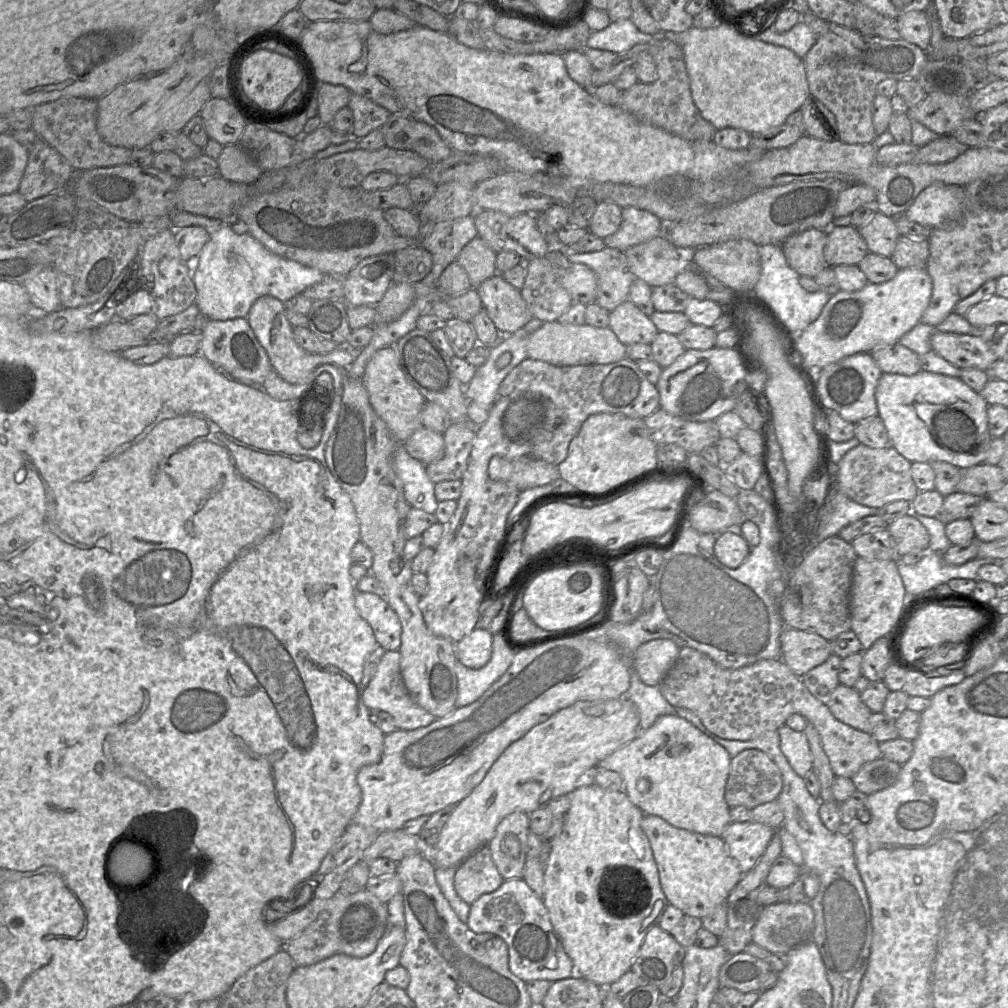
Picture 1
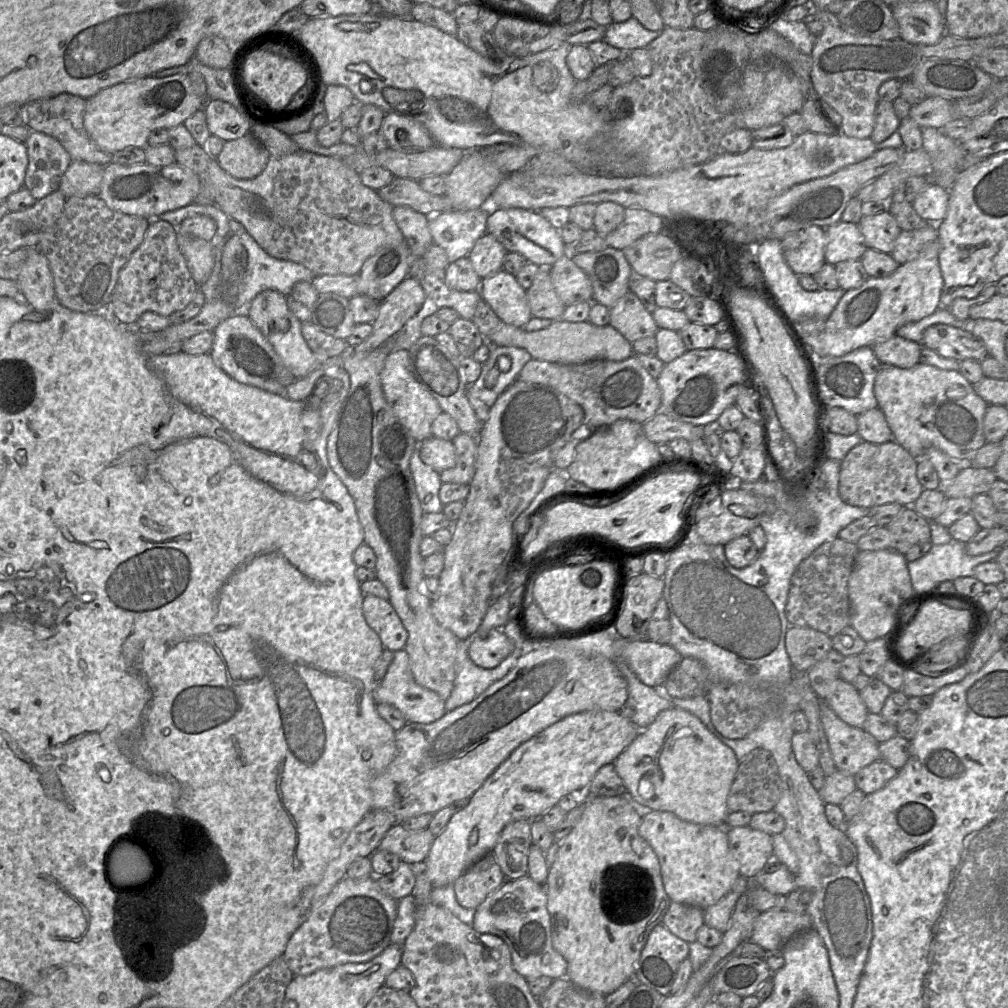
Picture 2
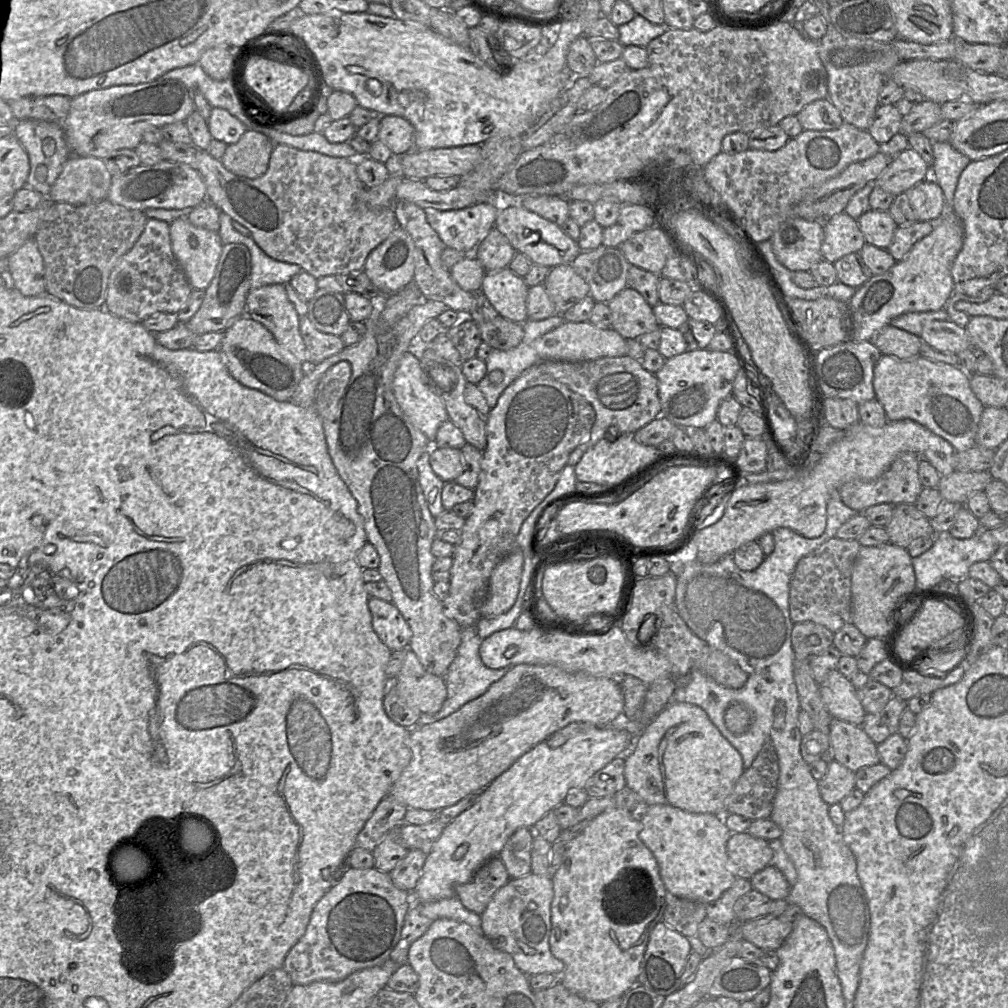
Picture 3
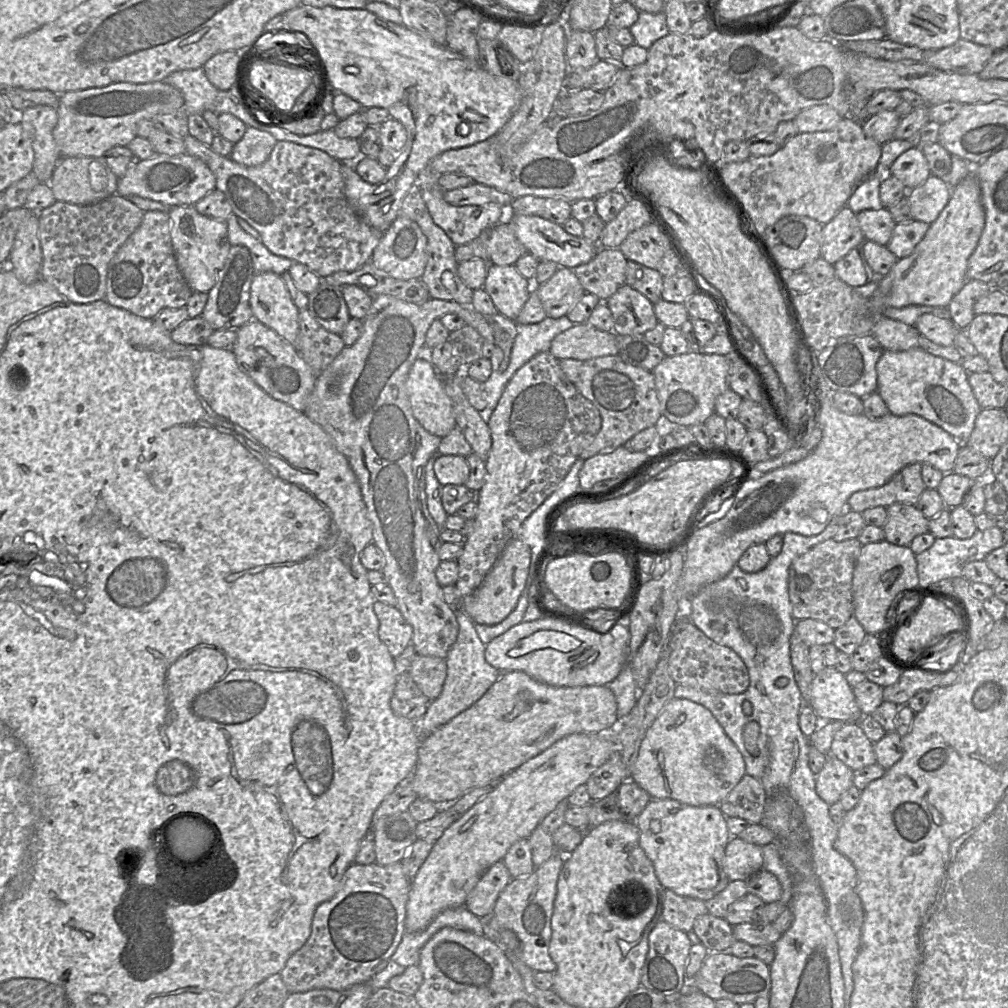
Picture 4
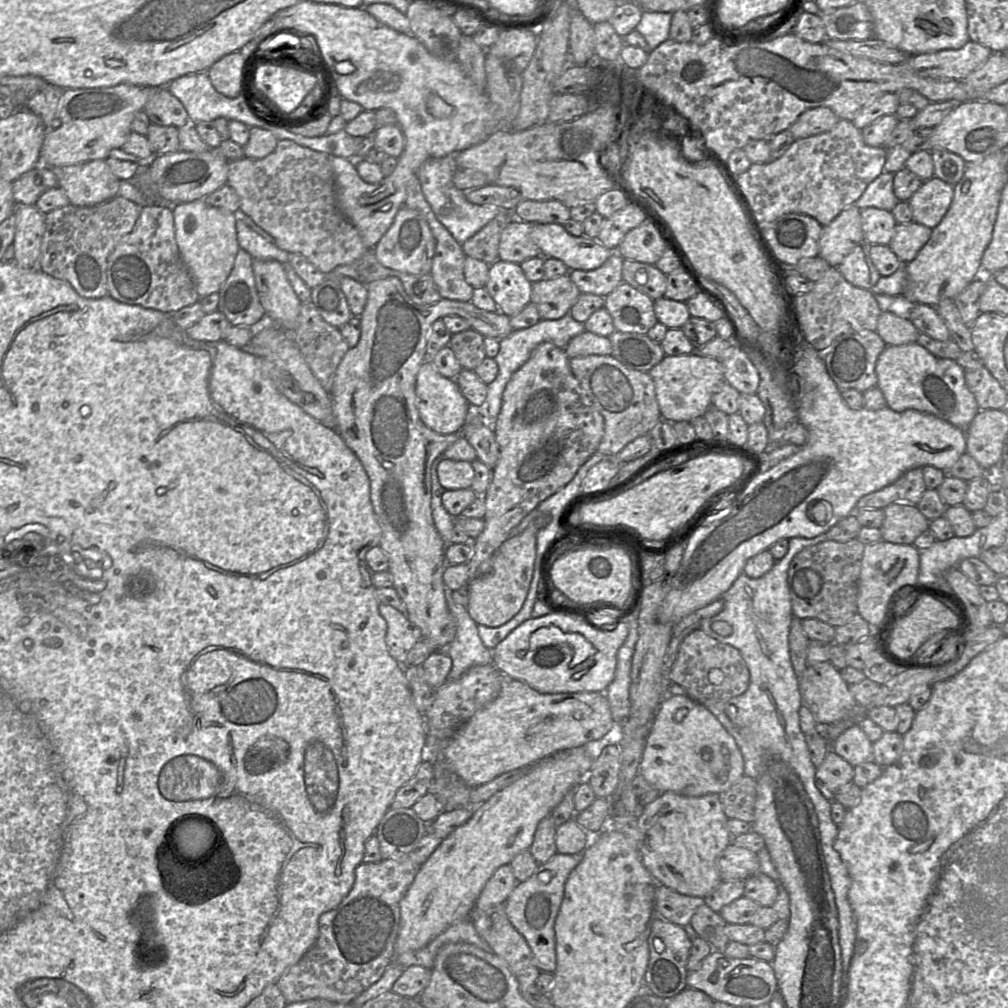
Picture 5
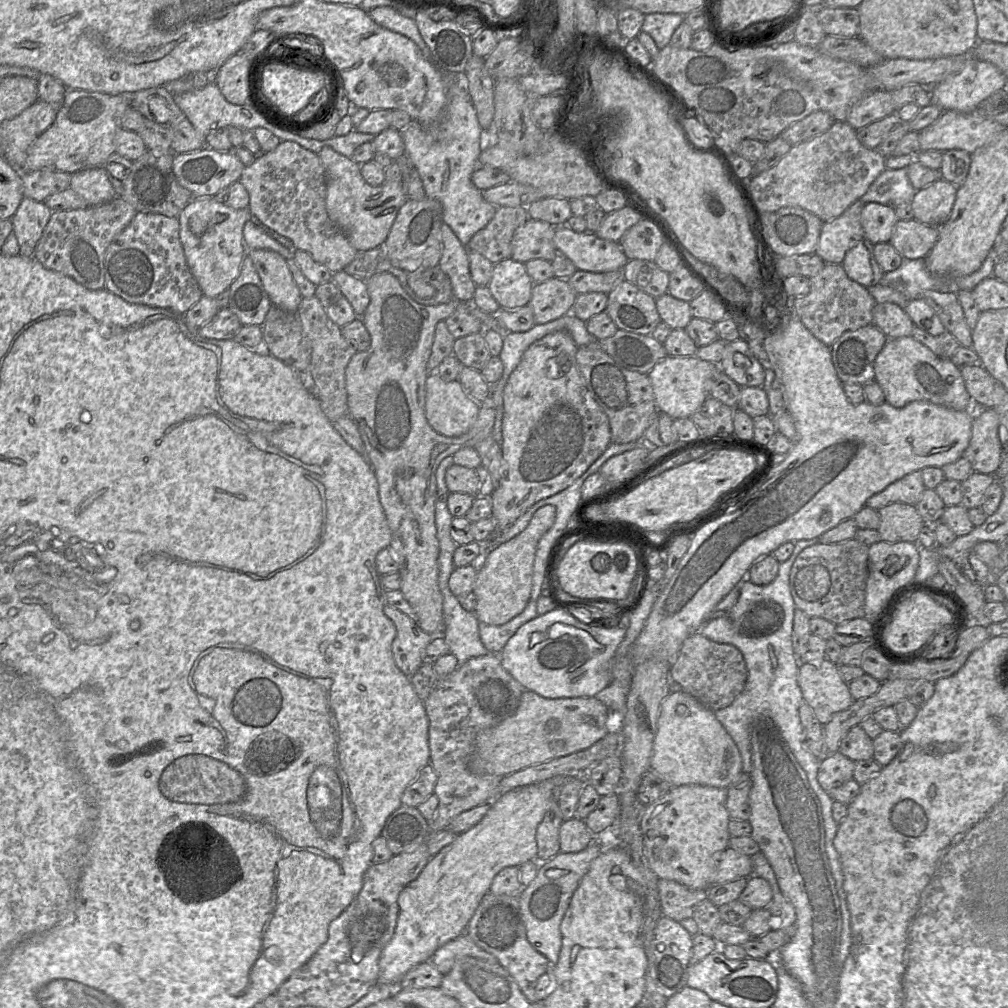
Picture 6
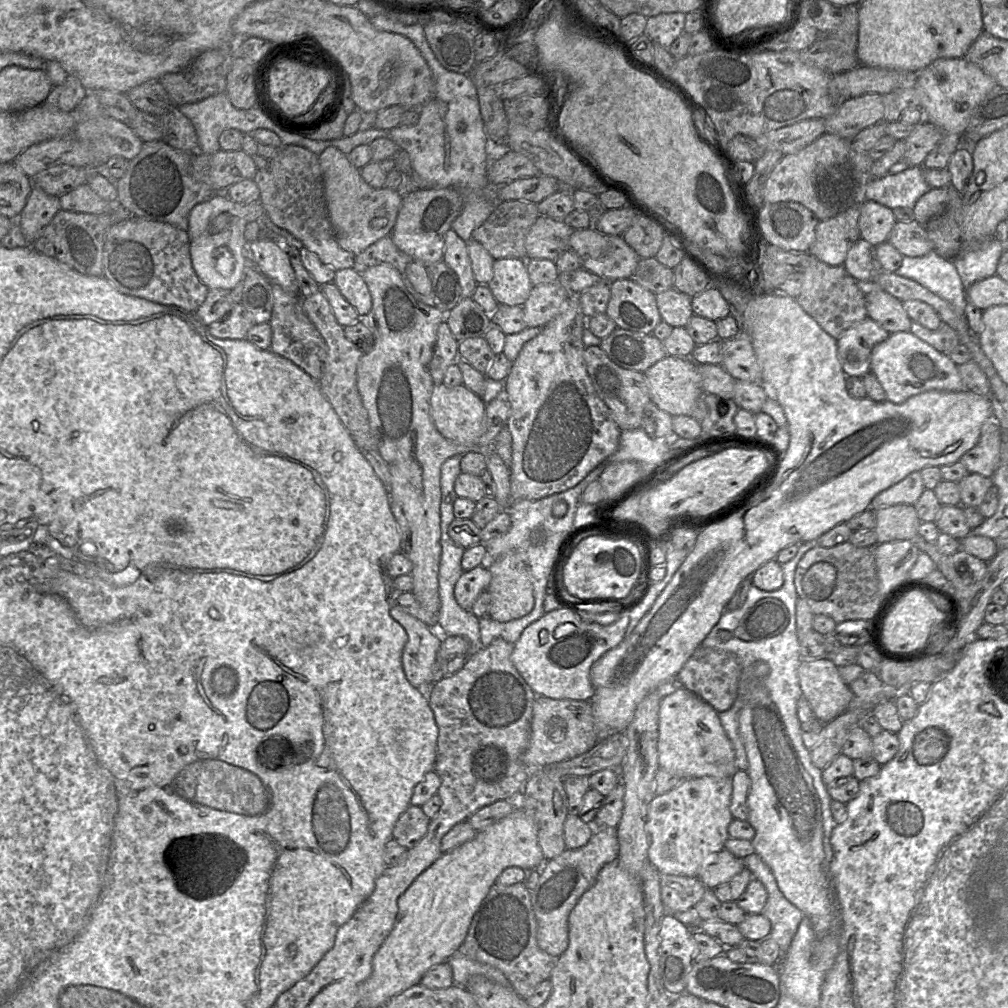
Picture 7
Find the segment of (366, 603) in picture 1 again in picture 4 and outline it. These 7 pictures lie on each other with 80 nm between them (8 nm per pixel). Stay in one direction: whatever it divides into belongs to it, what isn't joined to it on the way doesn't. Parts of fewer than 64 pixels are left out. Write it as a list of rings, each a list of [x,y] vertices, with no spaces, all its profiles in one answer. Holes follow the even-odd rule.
[[[376,600],[373,609],[379,620],[379,638],[396,658],[411,644],[413,628],[394,606]]]

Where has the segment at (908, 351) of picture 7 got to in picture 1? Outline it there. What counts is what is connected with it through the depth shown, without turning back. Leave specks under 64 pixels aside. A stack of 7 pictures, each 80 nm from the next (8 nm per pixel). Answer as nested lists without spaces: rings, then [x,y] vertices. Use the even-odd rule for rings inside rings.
[[[920,370],[915,375],[882,373],[875,391],[878,416],[887,430],[890,445],[909,462],[946,462],[959,469],[983,463],[992,440],[987,409],[989,404],[961,378]]]

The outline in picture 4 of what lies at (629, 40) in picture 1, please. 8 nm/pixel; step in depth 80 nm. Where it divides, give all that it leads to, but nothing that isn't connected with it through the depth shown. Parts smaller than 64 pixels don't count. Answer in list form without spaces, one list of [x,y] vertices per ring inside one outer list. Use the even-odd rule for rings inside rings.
[[[639,11],[637,21],[629,30],[634,38],[634,44],[646,50],[670,33],[664,11],[656,14]]]

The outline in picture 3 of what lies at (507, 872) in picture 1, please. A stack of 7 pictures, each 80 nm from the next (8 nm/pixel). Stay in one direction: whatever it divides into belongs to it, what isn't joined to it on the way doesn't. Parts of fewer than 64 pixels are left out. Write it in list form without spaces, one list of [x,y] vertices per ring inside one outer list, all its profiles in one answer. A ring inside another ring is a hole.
[[[519,828],[510,836],[498,855],[511,879],[531,873],[531,849],[534,834],[531,828]]]

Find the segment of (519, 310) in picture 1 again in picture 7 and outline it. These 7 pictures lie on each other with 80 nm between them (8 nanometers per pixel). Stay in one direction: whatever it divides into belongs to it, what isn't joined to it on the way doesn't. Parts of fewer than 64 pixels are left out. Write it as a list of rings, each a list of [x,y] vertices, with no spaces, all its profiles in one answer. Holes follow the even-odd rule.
[[[519,258],[495,260],[493,278],[487,285],[499,304],[523,306],[533,288],[526,260]]]

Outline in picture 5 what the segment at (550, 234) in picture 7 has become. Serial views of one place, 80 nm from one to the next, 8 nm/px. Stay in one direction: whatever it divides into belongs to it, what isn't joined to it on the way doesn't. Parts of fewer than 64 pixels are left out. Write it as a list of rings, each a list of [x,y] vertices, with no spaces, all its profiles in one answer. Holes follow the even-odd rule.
[[[519,219],[511,221],[502,231],[499,260],[520,264],[524,260],[542,256],[540,248],[530,237],[532,224]]]

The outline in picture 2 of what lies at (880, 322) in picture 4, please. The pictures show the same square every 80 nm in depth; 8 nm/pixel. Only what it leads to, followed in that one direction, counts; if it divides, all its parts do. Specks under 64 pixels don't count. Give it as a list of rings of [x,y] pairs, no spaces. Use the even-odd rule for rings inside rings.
[[[895,334],[876,342],[872,348],[882,365],[909,369],[919,363],[922,345]]]

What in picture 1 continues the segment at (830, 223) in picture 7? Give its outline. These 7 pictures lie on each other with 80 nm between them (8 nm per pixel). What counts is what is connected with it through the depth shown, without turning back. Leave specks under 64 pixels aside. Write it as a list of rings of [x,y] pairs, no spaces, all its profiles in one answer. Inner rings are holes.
[[[831,226],[827,230],[824,257],[828,266],[858,265],[868,252],[868,246],[855,226]]]

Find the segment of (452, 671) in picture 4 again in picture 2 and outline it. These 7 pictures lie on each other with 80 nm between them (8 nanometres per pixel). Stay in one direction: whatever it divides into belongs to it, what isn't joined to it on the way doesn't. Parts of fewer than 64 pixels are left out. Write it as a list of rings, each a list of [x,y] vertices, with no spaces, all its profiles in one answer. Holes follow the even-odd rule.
[[[470,639],[459,641],[455,659],[455,681],[451,695],[446,700],[446,711],[451,711],[470,703],[494,682],[502,679],[517,663],[521,653],[511,653],[497,667],[484,669],[477,666],[469,657]]]

